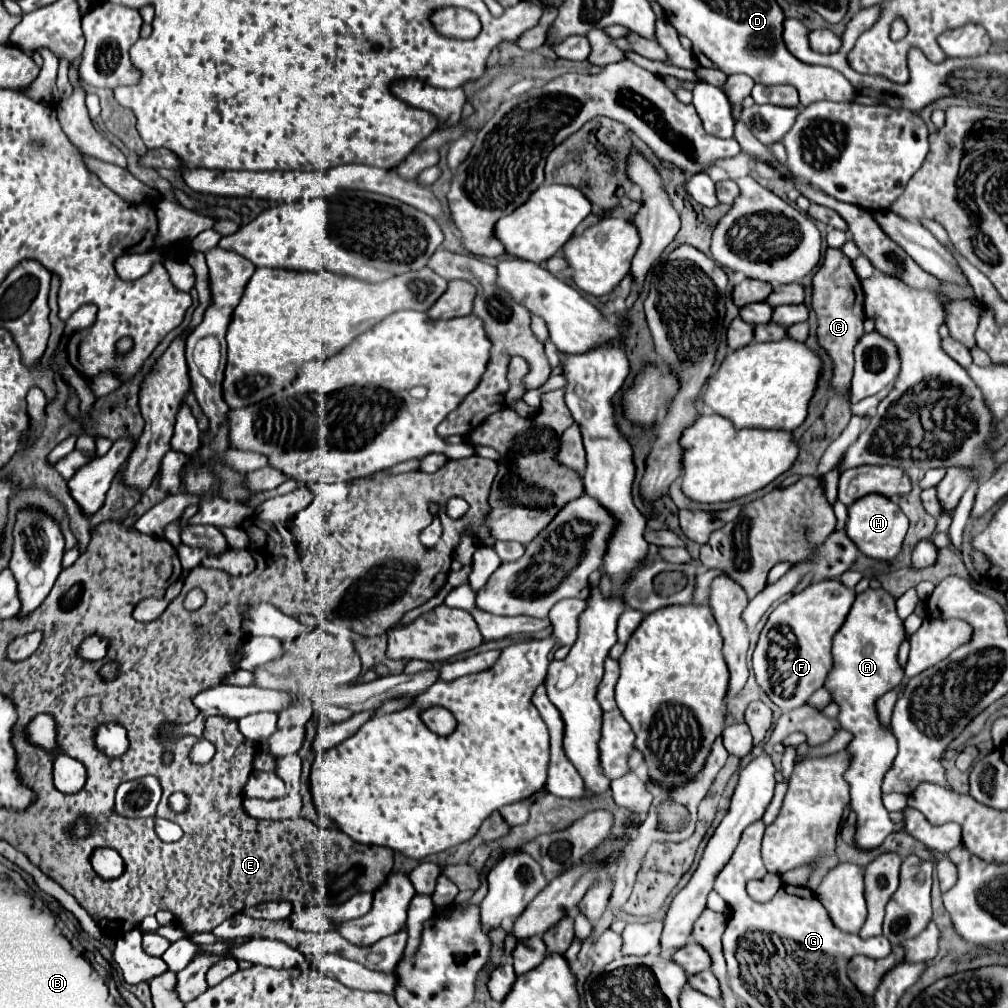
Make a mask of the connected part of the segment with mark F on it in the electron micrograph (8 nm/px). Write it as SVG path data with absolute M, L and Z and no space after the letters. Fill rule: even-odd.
M820 581L808 585L804 591L792 595L788 601L780 603L768 617L760 641L754 649L752 669L756 675L758 687L770 697L774 705L782 711L790 711L802 707L808 697L820 689L832 669L832 639L838 629L844 625L846 615L854 603L856 593L844 587L840 581ZM784 625L784 627L782 627ZM788 629L796 639L788 639ZM768 635L776 637L768 637Z

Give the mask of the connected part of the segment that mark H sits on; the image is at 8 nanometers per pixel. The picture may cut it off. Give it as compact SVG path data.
M868 495L848 507L846 535L852 539L858 551L870 559L892 561L900 553L906 531L908 531L908 519L892 499L880 495Z

